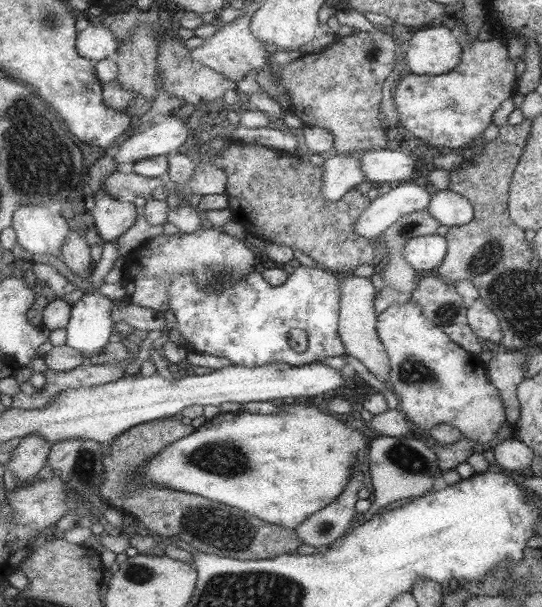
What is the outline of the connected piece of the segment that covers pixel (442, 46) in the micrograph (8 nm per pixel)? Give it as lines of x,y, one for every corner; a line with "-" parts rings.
445,26
414,30
407,42
405,62
411,73
436,76
458,67
461,48

